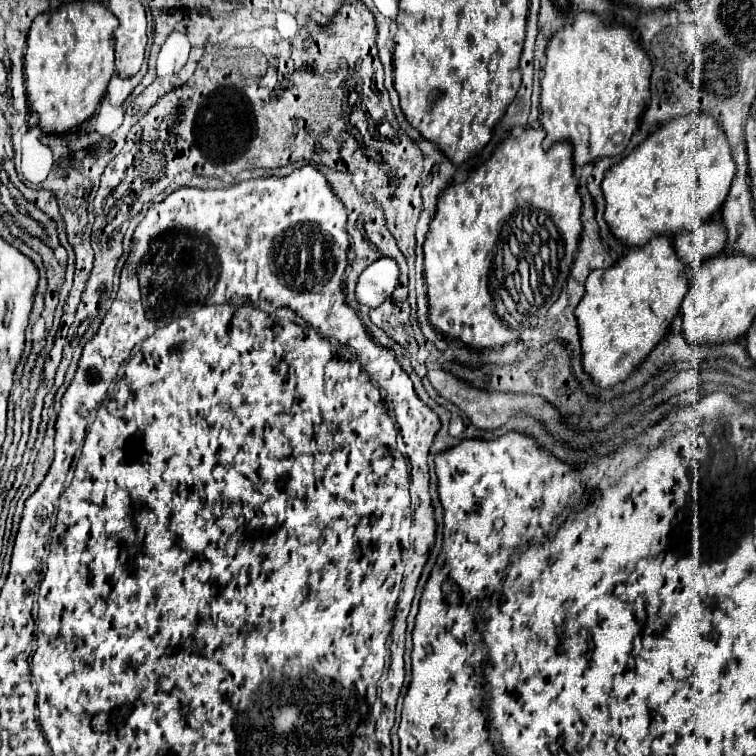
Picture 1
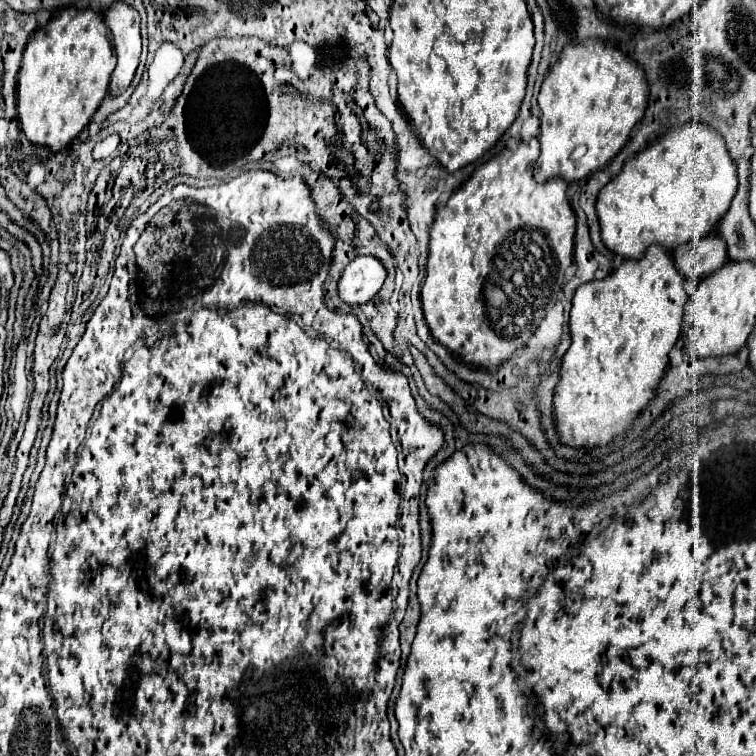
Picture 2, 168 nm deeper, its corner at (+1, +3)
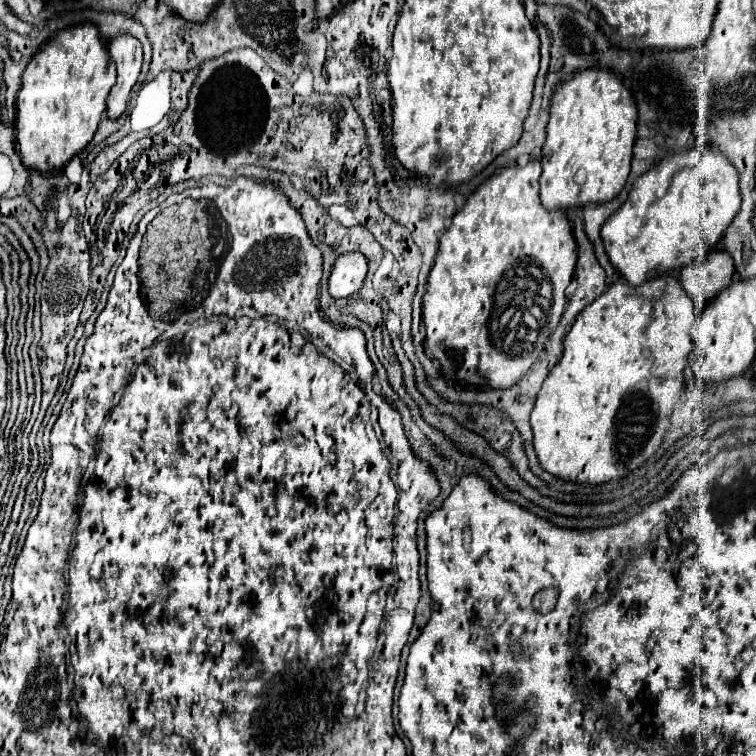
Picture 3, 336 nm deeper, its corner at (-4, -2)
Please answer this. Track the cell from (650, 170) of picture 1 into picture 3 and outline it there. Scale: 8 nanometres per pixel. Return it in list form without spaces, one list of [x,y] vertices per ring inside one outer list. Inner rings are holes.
[[[714,146],[692,148],[688,152],[678,152],[660,160],[652,170],[644,172],[636,182],[632,192],[628,194],[626,204],[604,222],[602,236],[606,254],[612,266],[628,280],[630,286],[640,286],[660,274],[668,274],[676,268],[684,268],[686,264],[704,258],[716,242],[724,236],[726,228],[734,220],[740,210],[740,184],[738,172],[728,162],[728,158],[716,150]]]

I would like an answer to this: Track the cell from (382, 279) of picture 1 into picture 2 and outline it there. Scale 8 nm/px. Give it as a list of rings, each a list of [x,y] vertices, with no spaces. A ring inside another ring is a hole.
[[[357,255],[339,279],[339,297],[349,305],[367,303],[377,295],[387,279],[387,269],[375,257]]]

